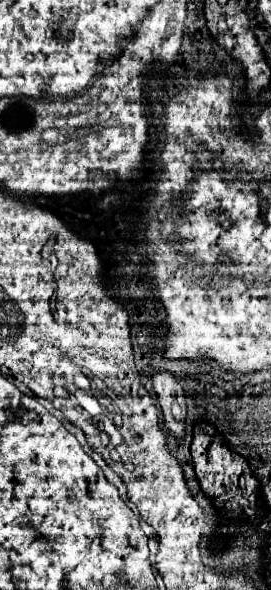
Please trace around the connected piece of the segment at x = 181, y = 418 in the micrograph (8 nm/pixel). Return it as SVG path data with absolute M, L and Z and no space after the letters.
M157 372L153 376L153 388L157 392L157 402L163 412L163 422L167 430L183 442L185 436L185 392L181 384L167 372Z

